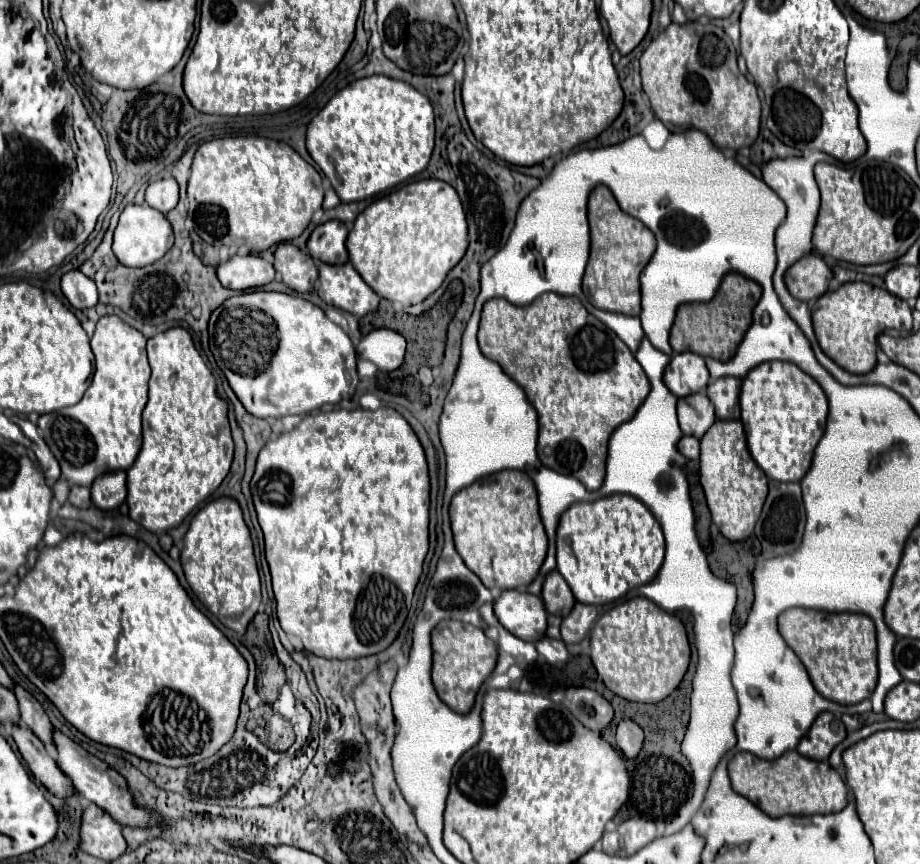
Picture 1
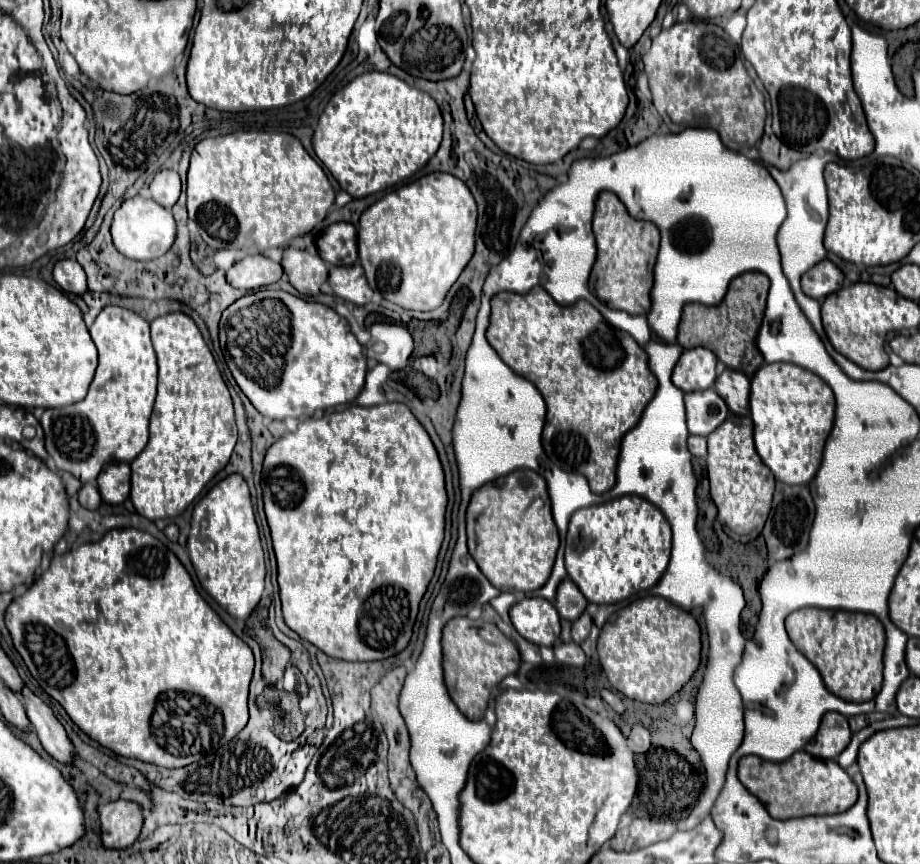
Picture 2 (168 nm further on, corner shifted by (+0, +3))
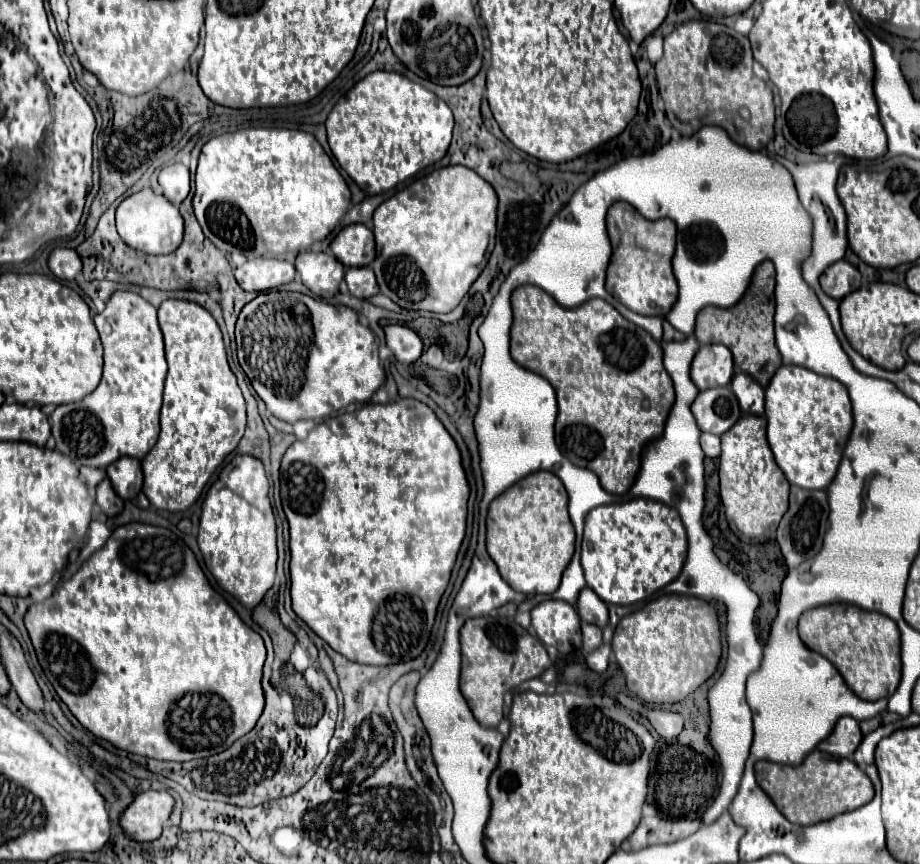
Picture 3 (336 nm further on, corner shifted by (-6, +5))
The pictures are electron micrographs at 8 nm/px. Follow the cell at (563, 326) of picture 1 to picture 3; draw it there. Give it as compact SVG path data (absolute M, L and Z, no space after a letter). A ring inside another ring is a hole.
M522 285L512 291L512 359L550 381L558 399L556 443L560 453L574 465L598 475L608 493L622 495L630 489L640 467L640 451L646 443L662 435L666 415L674 403L672 379L662 365L662 347L644 329L626 321L604 299L590 299L580 307L566 309L544 289Z

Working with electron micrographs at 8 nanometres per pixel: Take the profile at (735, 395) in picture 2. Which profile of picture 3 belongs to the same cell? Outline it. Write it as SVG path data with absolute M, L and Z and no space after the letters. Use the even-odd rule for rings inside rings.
M736 373L730 385L744 413L750 413L750 415L764 413L764 389L750 375Z

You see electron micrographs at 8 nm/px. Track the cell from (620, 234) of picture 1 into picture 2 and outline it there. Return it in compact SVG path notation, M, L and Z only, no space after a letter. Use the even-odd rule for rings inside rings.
M600 193L596 201L596 213L594 213L594 235L598 243L598 259L594 263L592 273L596 275L596 295L600 301L610 305L612 309L622 309L632 315L646 315L650 311L650 291L654 283L654 263L660 249L660 231L650 221L638 221L628 215L624 203L614 193Z

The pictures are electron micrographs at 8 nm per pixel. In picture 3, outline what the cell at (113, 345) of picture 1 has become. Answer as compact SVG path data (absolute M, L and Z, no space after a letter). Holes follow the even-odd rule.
M116 291L106 303L106 309L94 317L94 323L104 345L102 381L82 401L58 405L50 415L50 425L52 425L52 437L56 439L56 449L62 455L68 455L74 461L74 465L106 469L120 457L144 459L156 445L158 415L162 407L162 389L166 379L166 357L164 357L164 339L158 325L156 307L152 307L136 293Z

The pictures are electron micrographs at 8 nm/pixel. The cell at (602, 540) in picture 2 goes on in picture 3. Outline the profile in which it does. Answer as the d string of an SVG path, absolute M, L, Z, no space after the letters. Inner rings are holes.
M632 499L626 503L612 503L604 507L596 507L588 513L584 523L584 539L582 539L582 569L586 585L604 601L612 605L632 605L644 597L650 597L660 587L672 583L682 571L686 559L686 531L680 523L678 513L654 499Z

